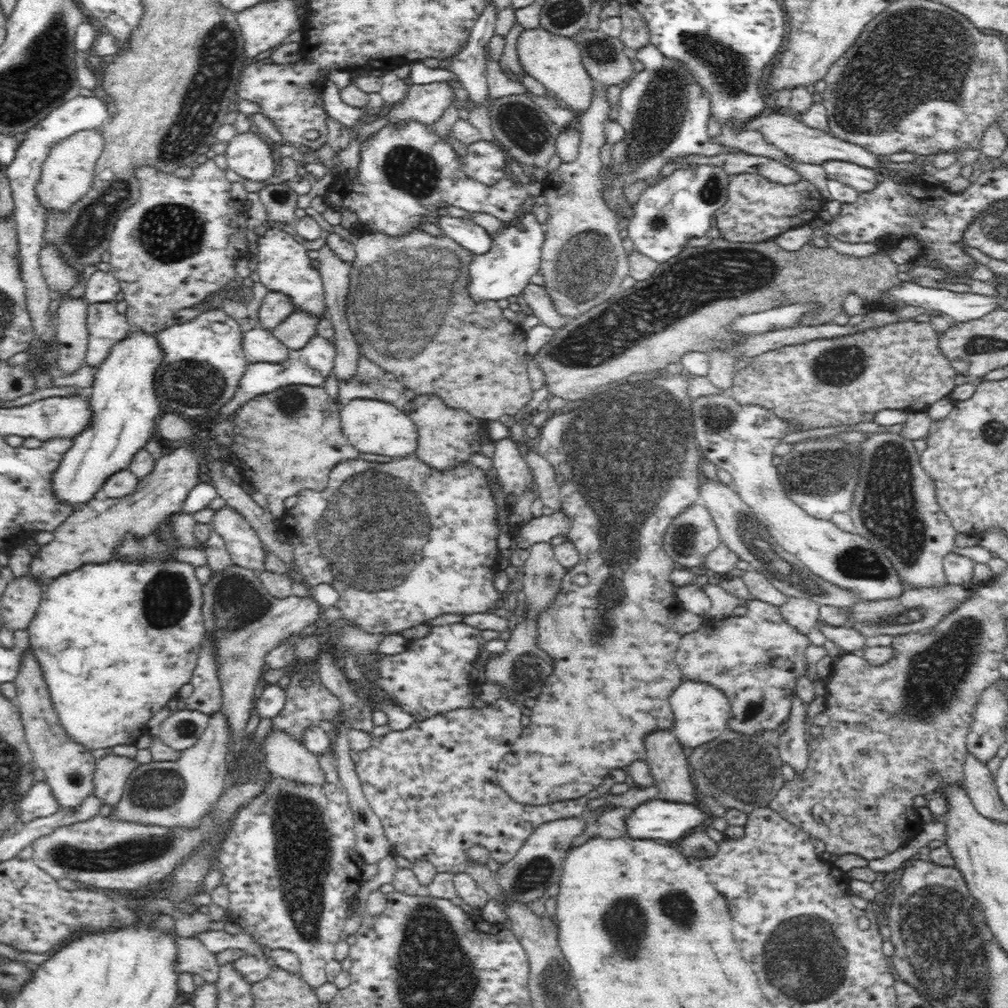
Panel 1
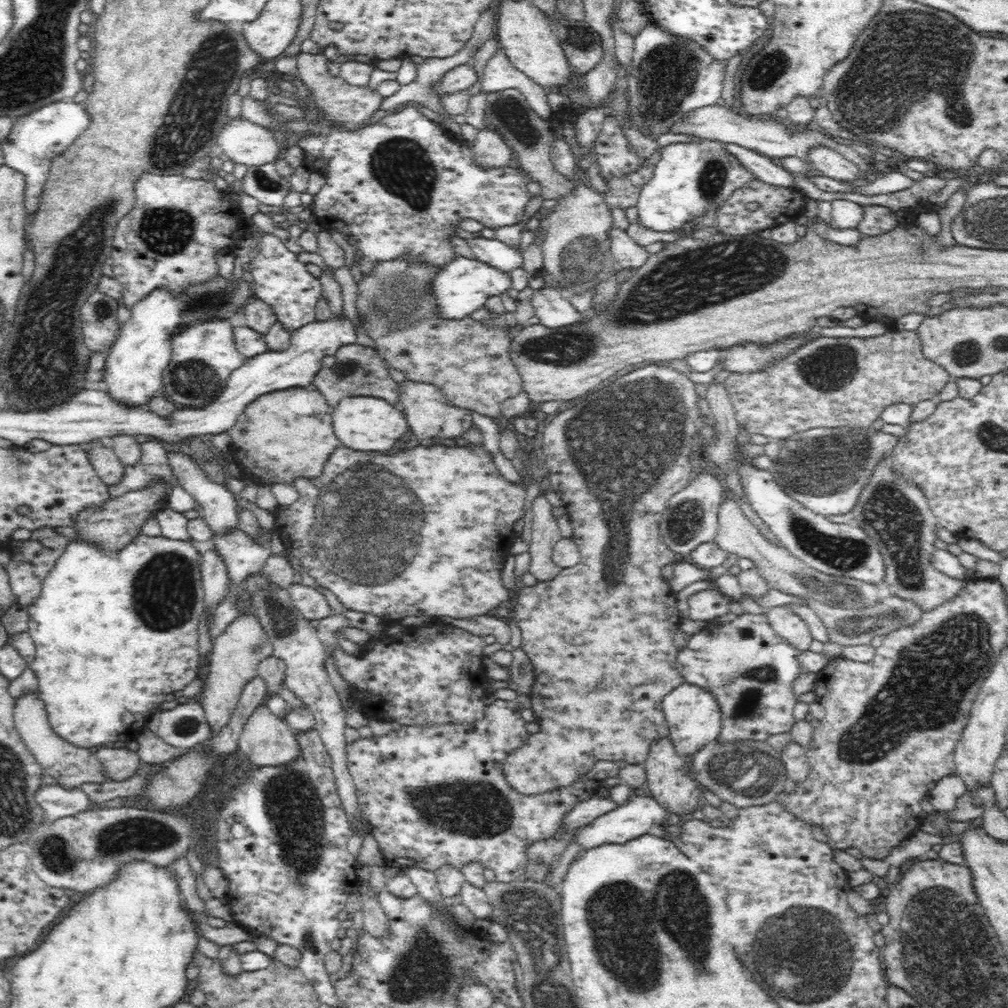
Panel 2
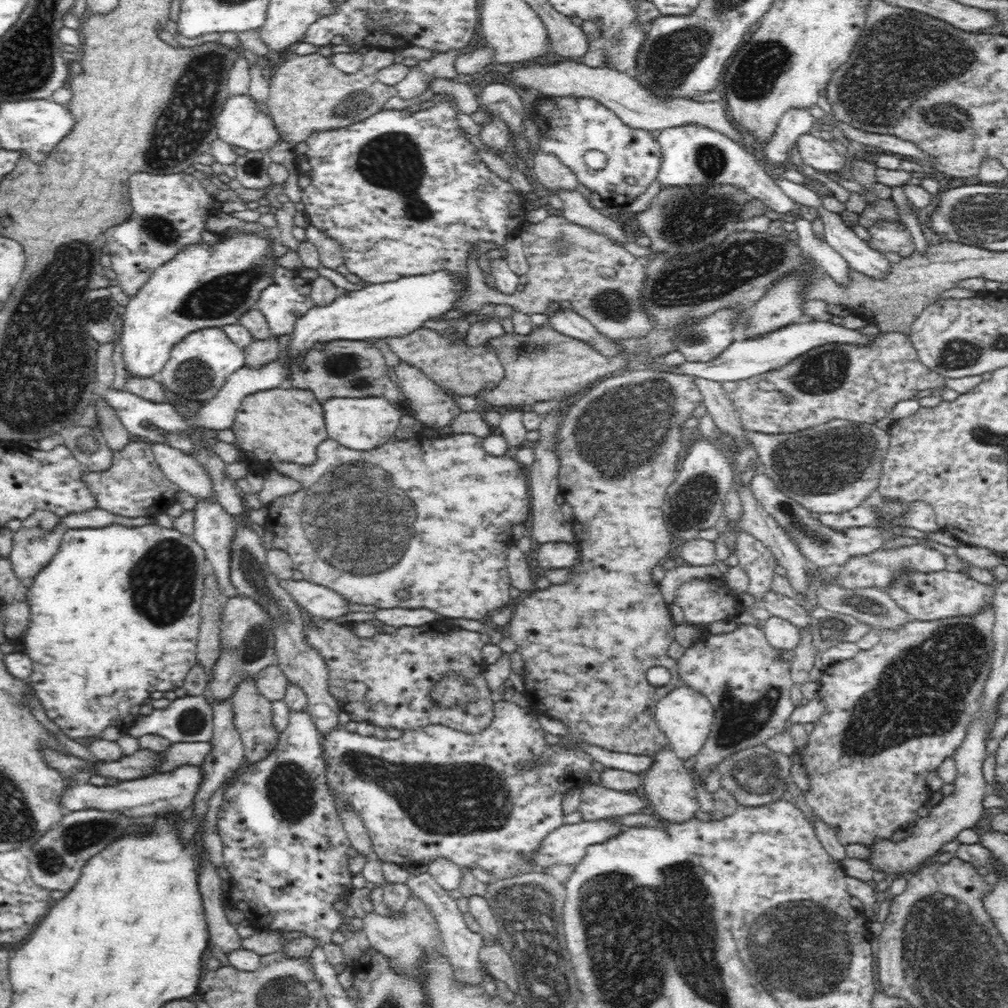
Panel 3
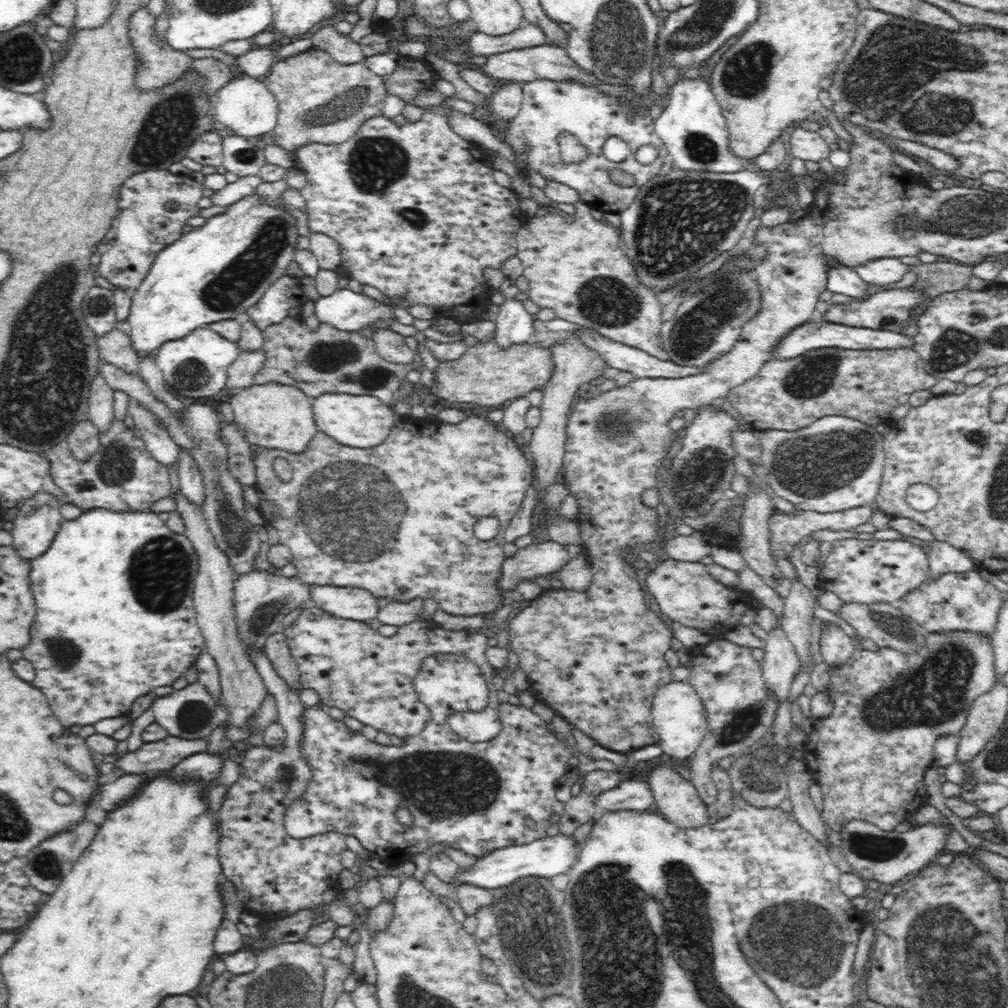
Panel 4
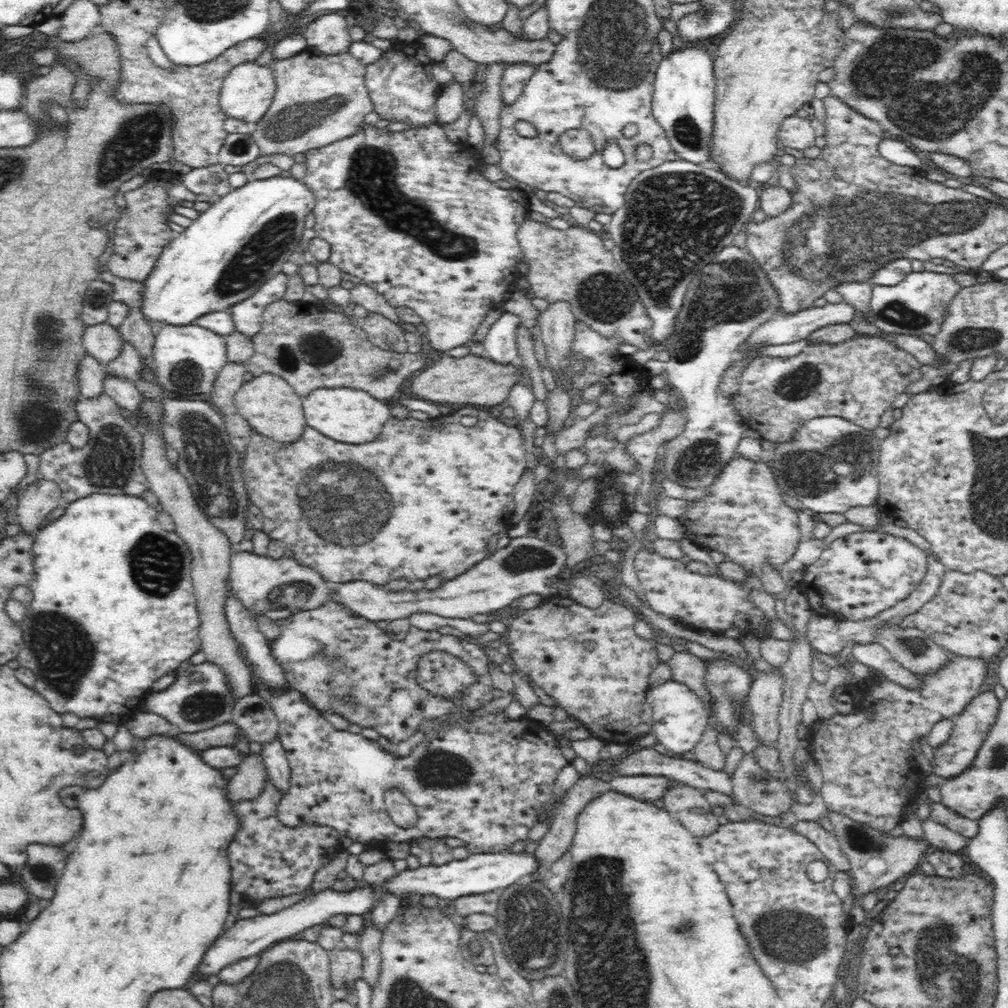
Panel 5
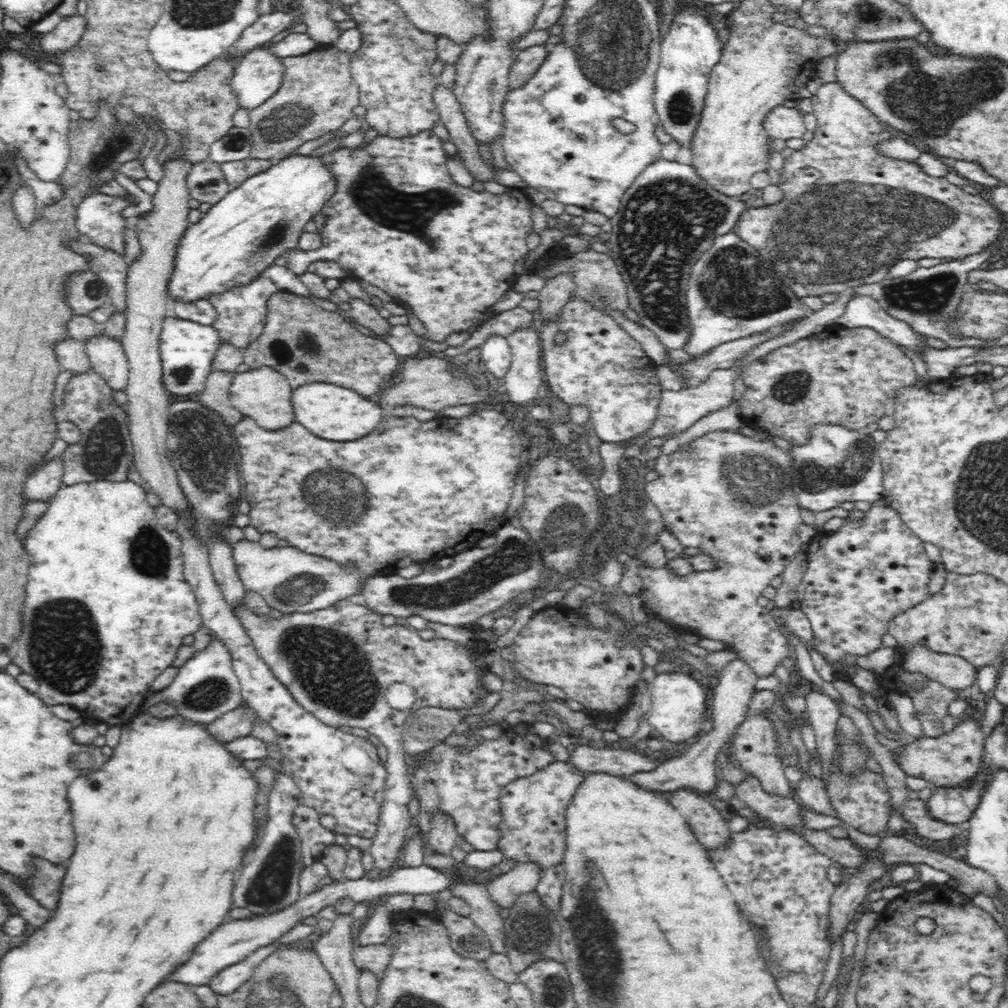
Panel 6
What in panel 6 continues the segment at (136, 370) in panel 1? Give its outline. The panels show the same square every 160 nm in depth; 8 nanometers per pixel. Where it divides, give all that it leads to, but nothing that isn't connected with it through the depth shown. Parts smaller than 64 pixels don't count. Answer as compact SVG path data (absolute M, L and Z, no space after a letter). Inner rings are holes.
M288 155L283 159L275 160L275 163L260 174L249 176L238 188L232 189L224 195L224 198L220 202L216 202L210 210L204 214L204 216L198 220L198 222L191 224L182 236L182 240L178 242L178 252L174 258L174 272L170 274L170 280L168 280L168 293L170 297L174 299L180 299L184 303L189 303L190 301L197 301L198 299L207 299L211 294L214 293L225 293L227 290L233 289L238 285L245 285L249 283L252 279L259 277L263 274L263 270L274 264L274 260L278 256L282 256L284 252L288 251L298 251L298 241L301 234L304 232L303 228L305 224L308 224L308 220L312 219L315 215L318 215L323 207L326 206L326 202L330 200L330 197L334 194L336 190L336 181L334 180L334 175L330 173L330 169L324 166L324 161L322 157L314 157L311 155Z

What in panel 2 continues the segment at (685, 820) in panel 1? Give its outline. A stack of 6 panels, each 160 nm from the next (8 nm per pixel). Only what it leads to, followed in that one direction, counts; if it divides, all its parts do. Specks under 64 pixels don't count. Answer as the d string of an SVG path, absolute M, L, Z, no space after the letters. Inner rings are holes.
M635 796L614 810L602 814L591 823L581 826L575 830L573 841L585 849L602 846L602 844L624 844L633 838L638 838L643 834L648 834L652 826L668 824L677 818L667 810L652 796Z

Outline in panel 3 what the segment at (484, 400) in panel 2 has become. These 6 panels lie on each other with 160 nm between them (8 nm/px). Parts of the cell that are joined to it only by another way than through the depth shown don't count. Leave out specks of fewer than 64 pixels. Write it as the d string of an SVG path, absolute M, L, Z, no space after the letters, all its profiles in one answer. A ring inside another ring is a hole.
M420 327L406 334L406 336L390 336L386 338L392 352L398 355L400 361L406 361L412 366L420 369L426 376L430 377L435 383L438 383L441 388L451 390L460 396L477 396L484 389L486 391L492 387L499 385L499 380L504 376L504 367L498 358L498 355L493 351L489 344L482 344L476 347L467 347L462 340L452 341L450 331L441 332Z

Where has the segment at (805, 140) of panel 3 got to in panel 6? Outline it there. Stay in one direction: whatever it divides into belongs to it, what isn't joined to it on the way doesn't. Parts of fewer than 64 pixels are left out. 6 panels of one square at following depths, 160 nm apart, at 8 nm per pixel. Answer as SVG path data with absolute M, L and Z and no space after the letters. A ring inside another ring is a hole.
M776 105L763 122L764 130L771 140L780 138L802 138L806 127L804 127L803 115L799 108L788 108Z

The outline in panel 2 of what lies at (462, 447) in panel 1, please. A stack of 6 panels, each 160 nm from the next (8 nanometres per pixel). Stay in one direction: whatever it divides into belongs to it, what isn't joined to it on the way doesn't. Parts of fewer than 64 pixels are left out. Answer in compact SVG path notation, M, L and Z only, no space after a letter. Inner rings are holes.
M406 380L399 384L399 389L399 406L405 414L409 429L420 441L420 446L438 446L440 439L464 436L474 426L472 411L456 407L434 385Z

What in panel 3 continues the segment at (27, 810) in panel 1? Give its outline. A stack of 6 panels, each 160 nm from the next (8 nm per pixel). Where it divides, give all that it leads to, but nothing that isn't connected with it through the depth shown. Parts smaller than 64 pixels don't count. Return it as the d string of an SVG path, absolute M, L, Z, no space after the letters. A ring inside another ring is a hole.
M182 765L167 773L152 773L142 778L122 781L113 786L96 786L89 782L81 782L70 785L62 792L60 807L65 808L66 812L88 809L102 812L118 811L120 814L130 817L180 816L180 813L193 803L200 782L202 782L201 766L194 765Z

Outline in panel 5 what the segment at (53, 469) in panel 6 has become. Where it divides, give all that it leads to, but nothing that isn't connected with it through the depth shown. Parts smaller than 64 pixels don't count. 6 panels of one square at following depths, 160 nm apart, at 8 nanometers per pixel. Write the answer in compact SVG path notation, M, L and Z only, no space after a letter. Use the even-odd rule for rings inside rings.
M39 478L28 484L18 498L16 522L24 533L34 536L44 526L48 514L62 505L61 489L52 480Z

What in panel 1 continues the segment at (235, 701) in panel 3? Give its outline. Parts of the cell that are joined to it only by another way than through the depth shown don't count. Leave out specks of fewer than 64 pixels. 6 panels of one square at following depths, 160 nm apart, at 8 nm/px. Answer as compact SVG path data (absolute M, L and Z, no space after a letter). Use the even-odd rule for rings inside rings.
M280 729L269 730L264 735L266 738L259 750L264 754L265 766L272 777L314 785L325 783L317 756L304 744Z

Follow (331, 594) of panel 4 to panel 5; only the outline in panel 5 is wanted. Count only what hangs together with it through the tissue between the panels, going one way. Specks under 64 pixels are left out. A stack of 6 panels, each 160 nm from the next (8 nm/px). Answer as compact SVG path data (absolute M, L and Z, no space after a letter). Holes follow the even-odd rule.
M538 535L511 538L506 548L495 549L490 558L477 562L465 573L442 581L434 590L421 589L417 592L407 590L392 591L385 585L378 585L368 581L350 581L338 583L330 581L328 587L332 589L332 598L336 602L350 609L352 613L364 617L372 622L378 620L398 620L408 618L416 612L431 612L444 618L471 619L474 614L487 614L492 610L509 608L515 605L521 596L527 594L541 594L548 597L550 579L560 574L568 560L568 554L562 547L554 546L541 540Z

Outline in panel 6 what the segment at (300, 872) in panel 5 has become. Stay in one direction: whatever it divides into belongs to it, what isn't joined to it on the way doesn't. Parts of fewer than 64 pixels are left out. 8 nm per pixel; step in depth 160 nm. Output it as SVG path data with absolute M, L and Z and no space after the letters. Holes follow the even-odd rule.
M300 804L292 813L292 823L298 832L303 847L303 866L320 860L326 846L334 842L336 832L320 825L319 815L314 808Z

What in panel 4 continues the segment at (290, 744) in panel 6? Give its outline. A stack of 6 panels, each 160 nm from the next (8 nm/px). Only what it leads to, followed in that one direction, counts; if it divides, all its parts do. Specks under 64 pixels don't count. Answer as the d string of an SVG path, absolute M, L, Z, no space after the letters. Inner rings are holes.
M440 654L437 656L430 655L422 663L421 669L417 672L417 675L413 680L414 689L417 693L420 702L424 703L431 712L432 717L426 723L424 730L416 736L404 738L404 742L401 746L394 745L380 745L378 742L370 741L362 735L361 732L354 732L350 730L342 721L338 721L326 712L322 711L318 705L304 707L303 710L303 739L301 742L302 754L305 754L305 759L309 762L309 767L312 771L312 778L308 781L305 793L301 799L294 801L291 805L288 805L286 812L283 816L283 823L287 833L292 838L309 838L316 836L317 834L334 832L342 833L347 836L355 836L360 844L372 852L374 857L384 861L388 866L399 866L402 863L410 860L410 858L416 854L424 852L427 848L434 844L445 842L447 846L452 848L458 848L458 850L464 851L466 854L472 856L485 857L493 850L506 848L507 846L521 845L530 843L538 838L545 836L545 830L551 825L549 819L555 814L554 804L556 804L555 788L559 784L559 778L569 771L573 766L570 763L570 757L574 756L569 750L566 742L560 741L556 738L554 732L548 729L548 724L540 716L536 715L531 709L524 707L523 705L512 705L510 703L499 703L497 711L502 723L502 730L498 736L494 736L486 742L469 742L463 739L456 732L452 731L448 725L448 716L450 714L456 714L456 712L480 712L484 710L489 704L489 689L484 676L484 673L478 668L478 665L472 663L470 659L458 654ZM406 807L414 822L410 826L402 826L397 819L397 808Z

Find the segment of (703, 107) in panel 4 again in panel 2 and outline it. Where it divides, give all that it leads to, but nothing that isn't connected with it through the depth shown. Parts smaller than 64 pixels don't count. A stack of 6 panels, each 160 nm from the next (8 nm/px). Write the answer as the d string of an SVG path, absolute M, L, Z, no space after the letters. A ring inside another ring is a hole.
M702 139L691 143L668 144L661 148L661 158L655 164L651 180L640 188L637 202L639 223L658 232L677 232L678 227L686 226L686 222L690 222L694 218L700 218L708 213L714 214L734 190L746 186L754 178L757 176L740 164L736 157L728 153L728 150L719 141Z

